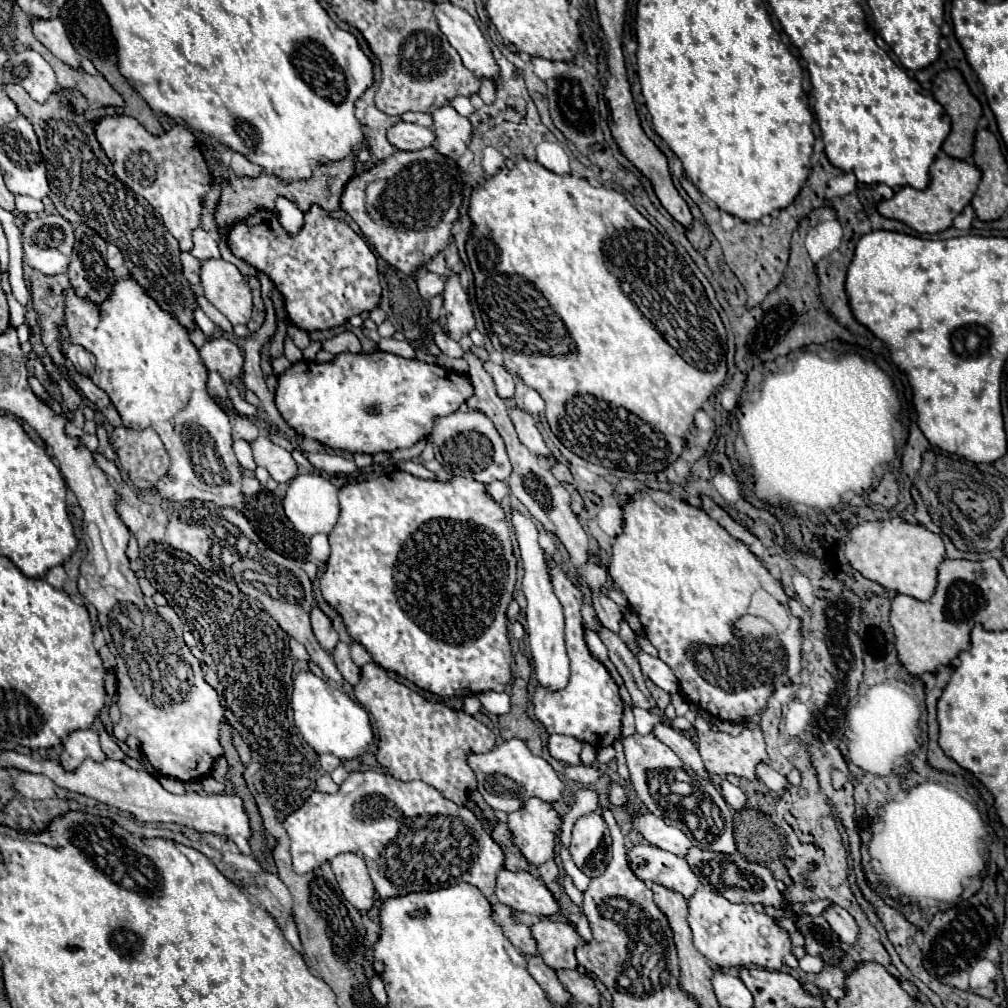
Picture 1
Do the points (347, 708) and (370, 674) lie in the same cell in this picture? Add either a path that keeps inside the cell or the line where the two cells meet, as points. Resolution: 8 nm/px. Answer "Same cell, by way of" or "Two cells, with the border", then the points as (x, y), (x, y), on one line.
Two cells, with the border (356, 700), (357, 703), (359, 703), (359, 705), (362, 705), (362, 708), (364, 708), (364, 710), (368, 712), (369, 717), (371, 718)

